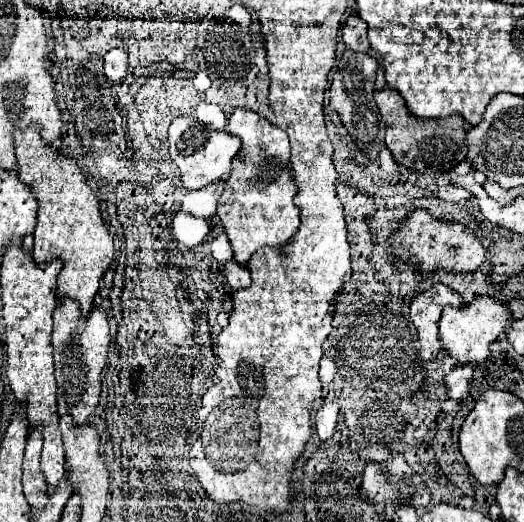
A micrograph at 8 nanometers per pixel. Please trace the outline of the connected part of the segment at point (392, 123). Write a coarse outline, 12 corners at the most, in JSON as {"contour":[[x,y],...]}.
{"contour":[[376,90],[398,164],[444,174],[466,158],[460,114],[422,120]]}

